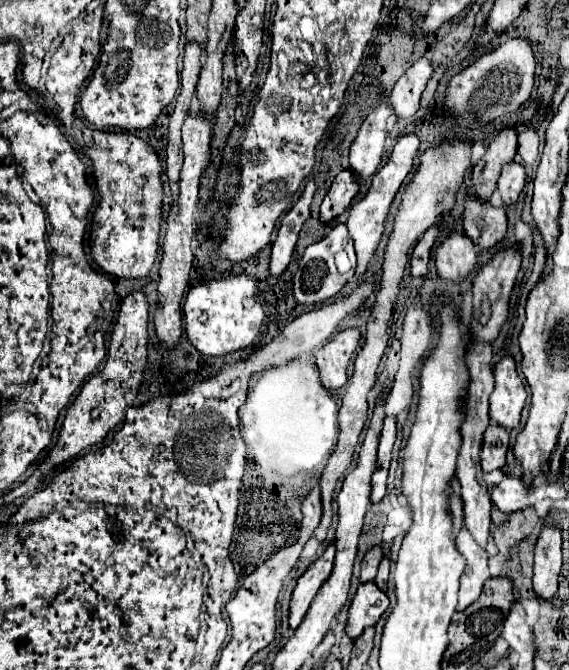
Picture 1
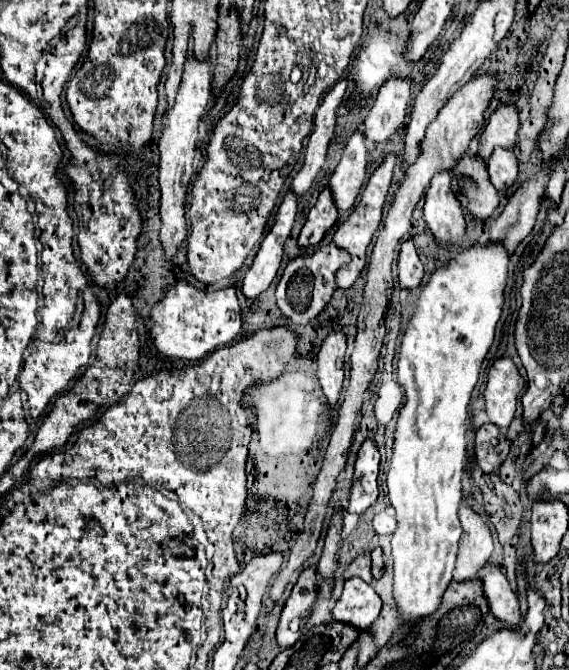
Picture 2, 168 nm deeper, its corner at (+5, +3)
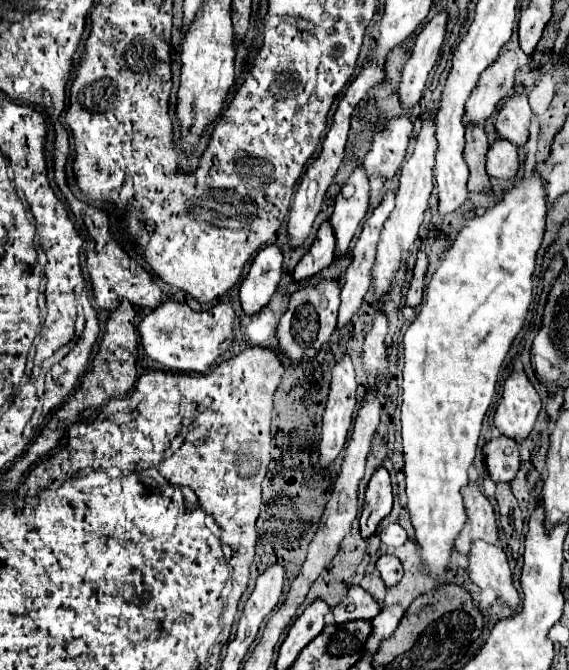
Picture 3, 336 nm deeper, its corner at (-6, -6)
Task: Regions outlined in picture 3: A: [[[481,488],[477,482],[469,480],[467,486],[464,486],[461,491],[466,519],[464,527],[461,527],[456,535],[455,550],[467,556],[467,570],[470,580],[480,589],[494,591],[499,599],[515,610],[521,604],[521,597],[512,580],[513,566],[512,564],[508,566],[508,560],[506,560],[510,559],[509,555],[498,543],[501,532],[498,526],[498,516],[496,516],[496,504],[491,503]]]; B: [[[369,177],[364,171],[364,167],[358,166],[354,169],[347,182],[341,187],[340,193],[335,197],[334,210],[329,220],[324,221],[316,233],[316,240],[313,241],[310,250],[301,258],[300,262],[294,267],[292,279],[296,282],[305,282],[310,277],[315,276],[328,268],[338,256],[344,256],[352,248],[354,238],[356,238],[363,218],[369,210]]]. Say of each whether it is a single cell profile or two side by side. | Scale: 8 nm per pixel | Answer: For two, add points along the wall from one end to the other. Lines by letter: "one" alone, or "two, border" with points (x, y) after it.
A: two, border (497, 543), (486, 541), (482, 538), (474, 538), (468, 544), (467, 557)
B: two, border (329, 220), (335, 237), (335, 257)

